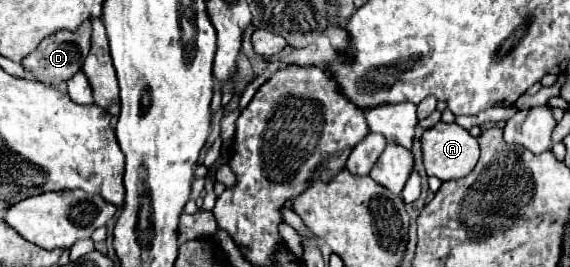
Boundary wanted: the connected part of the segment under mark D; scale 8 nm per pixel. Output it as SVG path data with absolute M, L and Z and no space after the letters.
M83 21L75 31L59 29L53 35L45 37L43 43L21 63L25 65L27 71L33 73L33 77L45 85L57 85L67 79L71 79L77 71L81 71L81 63L85 61L89 53L89 39L91 39L91 23Z

